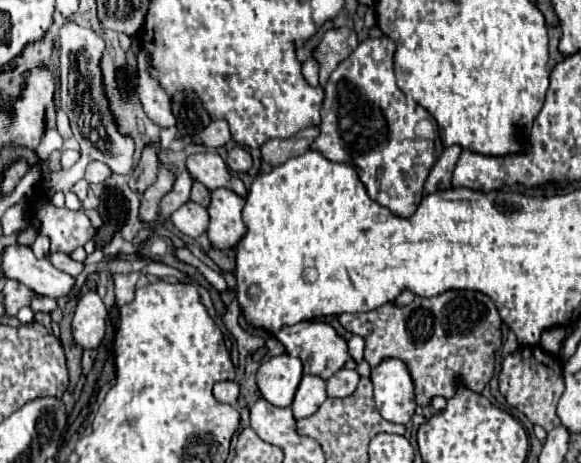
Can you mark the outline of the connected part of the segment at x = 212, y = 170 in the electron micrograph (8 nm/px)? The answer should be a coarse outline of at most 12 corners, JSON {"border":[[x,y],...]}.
{"border":[[217,152],[193,154],[187,170],[209,190],[227,188],[245,198],[241,178],[231,176]]}

